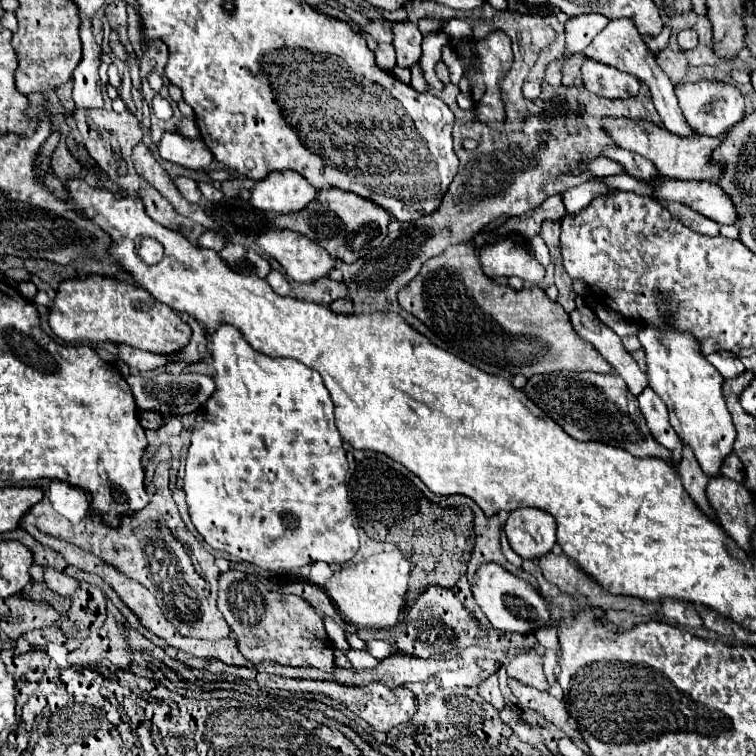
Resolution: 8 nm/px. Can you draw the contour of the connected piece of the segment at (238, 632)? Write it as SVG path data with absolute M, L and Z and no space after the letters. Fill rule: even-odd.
M226 571L218 579L218 611L224 615L226 623L230 625L232 633L236 635L238 649L250 661L276 661L282 665L298 665L298 667L318 667L322 671L334 669L334 655L332 643L324 631L320 613L308 605L298 595L282 595L276 591L266 589L256 575L240 573L240 571Z

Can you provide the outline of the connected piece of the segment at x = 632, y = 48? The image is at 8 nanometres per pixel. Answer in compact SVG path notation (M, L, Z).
M614 19L610 21L596 37L594 41L590 43L590 47L584 51L586 57L592 57L596 61L602 61L610 67L616 67L618 71L624 71L624 73L630 73L634 77L638 77L640 83L648 85L650 87L650 93L652 93L652 101L654 101L654 107L656 111L660 113L662 117L662 123L668 131L676 133L676 135L692 135L692 129L686 125L682 113L680 113L680 107L678 107L678 101L676 101L676 95L674 95L674 85L670 81L670 77L662 71L662 67L658 65L658 59L656 55L648 49L648 45L644 43L644 37L642 33L638 33L638 29L634 27L634 21L630 19Z

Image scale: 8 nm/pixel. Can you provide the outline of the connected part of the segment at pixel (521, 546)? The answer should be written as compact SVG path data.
M524 507L514 509L504 525L510 547L524 559L538 559L546 555L556 543L556 521L550 513Z

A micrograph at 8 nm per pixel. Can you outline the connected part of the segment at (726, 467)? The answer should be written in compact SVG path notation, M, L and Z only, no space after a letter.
M730 453L724 461L722 461L722 475L724 477L730 477L732 481L738 481L738 483L742 483L742 477L744 477L744 473L740 471L742 469L742 463L740 463L740 459L734 455L734 453Z

